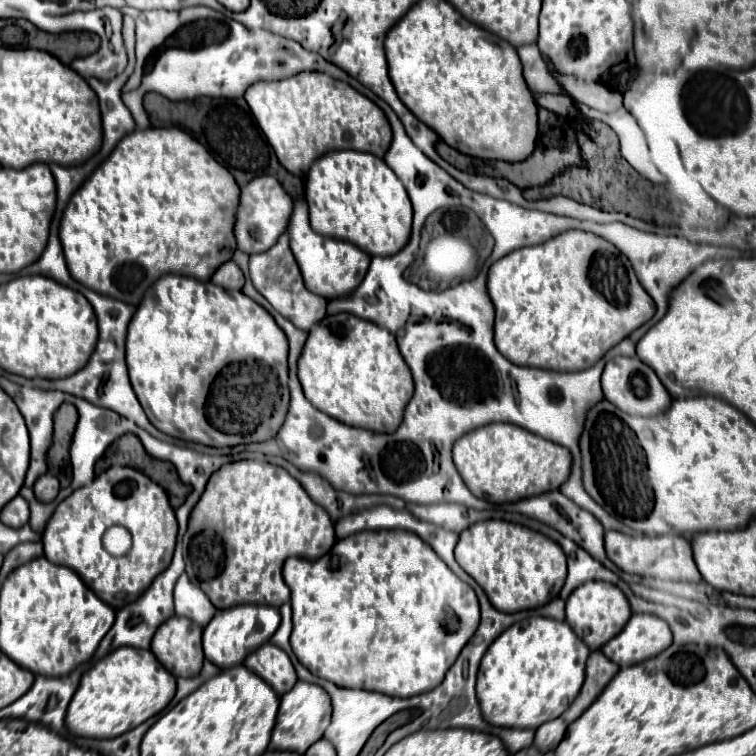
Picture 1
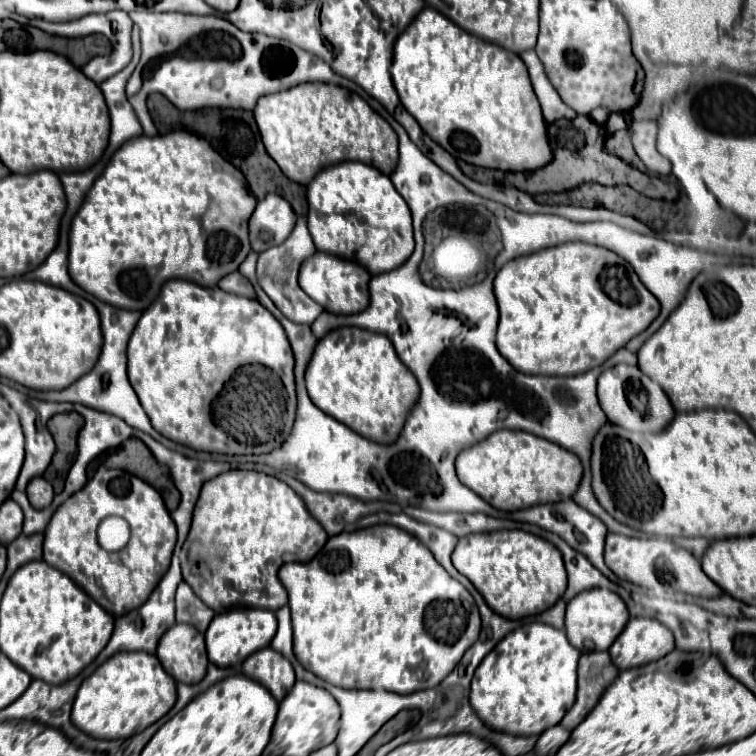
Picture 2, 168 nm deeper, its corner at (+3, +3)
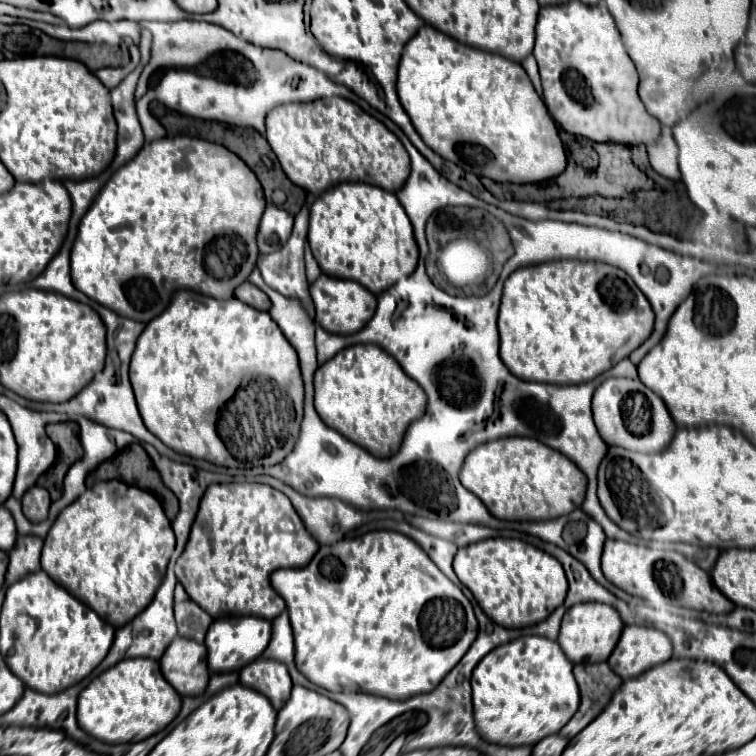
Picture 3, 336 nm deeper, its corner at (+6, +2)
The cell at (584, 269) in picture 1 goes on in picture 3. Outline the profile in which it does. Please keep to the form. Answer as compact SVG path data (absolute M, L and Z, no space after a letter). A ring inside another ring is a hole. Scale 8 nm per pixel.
M575 258L523 266L503 286L499 310L501 360L511 374L523 380L587 382L643 344L653 330L653 320L649 300L617 266Z

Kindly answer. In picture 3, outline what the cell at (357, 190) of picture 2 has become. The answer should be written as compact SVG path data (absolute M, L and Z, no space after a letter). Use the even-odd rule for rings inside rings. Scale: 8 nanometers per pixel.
M341 182L317 196L309 216L309 246L323 272L357 280L373 294L411 274L419 258L411 222L397 196L365 182Z

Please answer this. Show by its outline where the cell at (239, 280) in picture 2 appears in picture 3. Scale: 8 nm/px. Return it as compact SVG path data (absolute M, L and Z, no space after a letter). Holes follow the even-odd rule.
M243 282L235 288L235 298L253 306L253 308L259 308L259 310L269 310L269 304L267 304L267 296L257 288L253 286L251 282Z

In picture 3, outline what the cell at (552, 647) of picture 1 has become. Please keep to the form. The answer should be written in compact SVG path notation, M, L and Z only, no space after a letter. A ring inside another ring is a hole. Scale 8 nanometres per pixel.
M521 636L497 646L475 666L471 676L477 732L487 742L503 746L533 746L547 734L559 732L571 720L579 706L579 688L571 670L573 662L563 654L555 640L549 640L545 636Z

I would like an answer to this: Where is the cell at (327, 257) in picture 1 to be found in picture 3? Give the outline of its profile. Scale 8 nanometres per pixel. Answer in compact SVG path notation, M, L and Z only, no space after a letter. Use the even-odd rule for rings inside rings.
M321 274L315 282L309 284L309 294L313 298L315 312L317 312L315 322L325 330L331 330L331 334L351 334L351 330L361 330L371 320L371 314L375 312L377 296L355 280L339 280Z

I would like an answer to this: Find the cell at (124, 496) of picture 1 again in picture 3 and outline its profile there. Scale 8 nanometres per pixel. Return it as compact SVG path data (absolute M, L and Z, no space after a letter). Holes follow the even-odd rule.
M107 480L83 492L57 516L45 538L41 568L117 628L147 608L173 548L175 534L157 498L121 480Z

